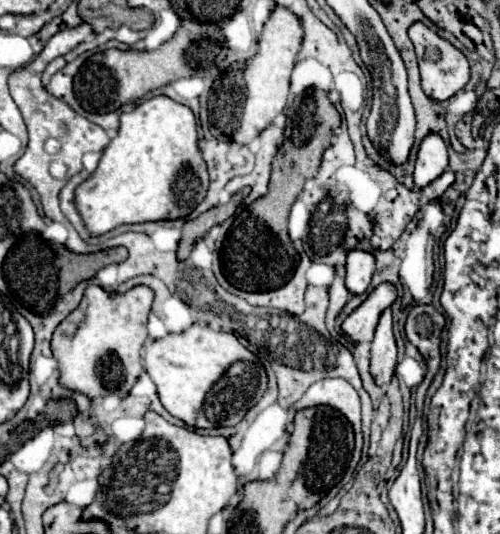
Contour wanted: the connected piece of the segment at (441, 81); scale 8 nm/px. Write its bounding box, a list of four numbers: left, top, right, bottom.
[408,23,470,101]

